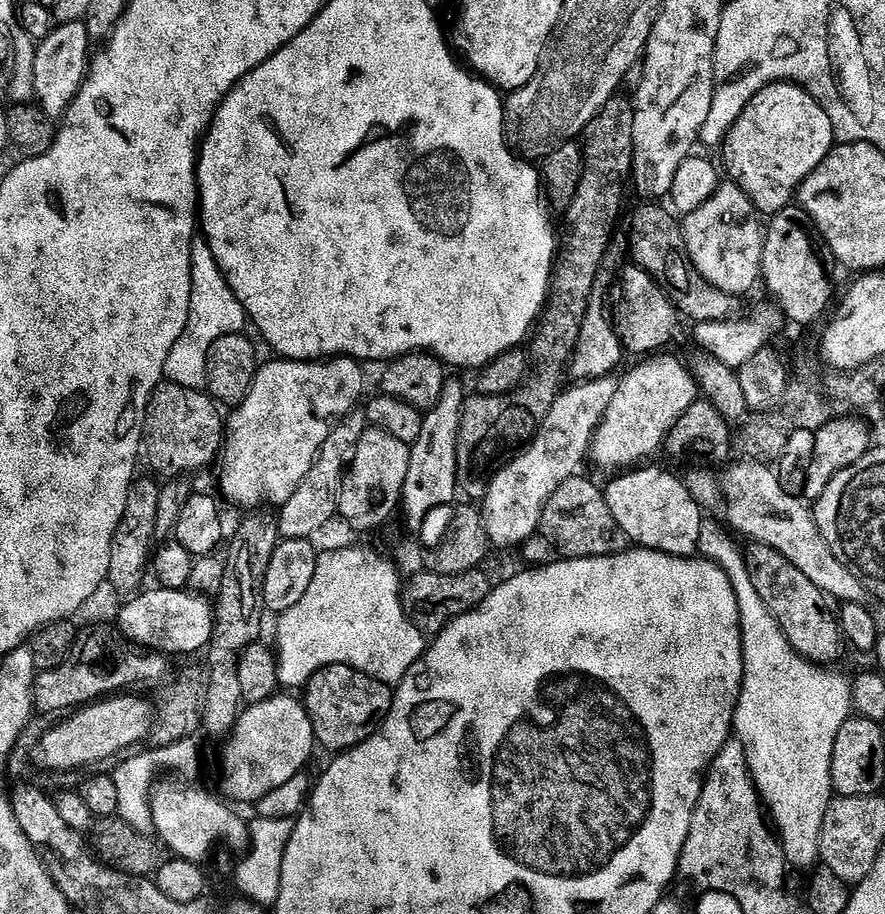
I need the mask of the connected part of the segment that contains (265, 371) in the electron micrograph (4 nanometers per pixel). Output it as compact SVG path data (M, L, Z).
M341 356L339 358L328 358L328 359L325 359L323 362L313 362L311 360L285 360L283 358L272 358L272 361L270 361L269 364L261 363L259 367L257 367L256 377L254 378L254 382L252 383L252 389L250 390L250 394L244 399L243 402L235 405L233 412L236 412L236 413L234 413L232 417L229 415L226 420L226 435L224 438L224 446L222 449L222 455L219 457L219 460L218 460L218 465L220 464L220 488L222 491L224 491L225 498L228 500L233 500L233 502L236 503L237 506L240 508L252 508L248 510L259 509L259 508L256 508L259 506L259 504L272 503L273 506L279 506L279 505L286 503L290 499L290 497L293 496L294 493L296 493L296 491L298 490L298 486L306 478L306 474L312 468L312 463L314 463L314 461L316 460L316 457L319 456L320 454L320 447L324 445L324 443L326 442L326 438L328 437L328 435L331 434L333 428L335 428L336 425L340 423L340 419L343 416L348 415L349 412L353 411L353 409L355 409L357 405L359 405L356 403L359 402L360 395L362 395L364 392L364 372L360 368L363 368L361 361L354 360L352 359L351 356Z

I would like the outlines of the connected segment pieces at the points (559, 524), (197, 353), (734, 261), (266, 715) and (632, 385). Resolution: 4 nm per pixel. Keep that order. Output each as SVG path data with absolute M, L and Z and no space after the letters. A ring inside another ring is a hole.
M571 476L558 486L558 490L554 490L540 519L540 532L544 539L554 545L557 553L566 560L617 556L620 552L629 551L628 535L622 530L622 526L618 526L614 514L610 514L604 488L592 480L587 480L586 476Z
M203 238L193 240L190 318L188 319L188 325L182 334L182 338L178 338L178 342L174 342L174 346L170 350L170 358L166 358L164 375L167 383L186 386L190 390L198 390L199 392L205 391L208 386L208 355L214 346L214 342L218 342L218 338L222 338L223 336L235 336L243 333L245 331L244 324L247 325L248 323L248 314L245 312L242 302L238 302L234 290L229 286L228 279L225 278L223 270L218 266L218 262L214 258L207 240Z
M723 183L718 191L706 201L701 208L687 213L683 217L684 246L687 259L691 260L695 275L700 276L706 284L711 284L722 292L727 292L733 298L739 298L743 292L751 290L755 284L762 280L760 267L764 257L764 233L761 213L757 205L752 203L750 197L737 184Z
M277 694L261 704L245 707L236 724L232 727L230 735L223 741L224 757L220 760L220 790L219 795L225 801L236 804L255 805L256 801L266 798L270 790L278 790L278 786L290 782L298 773L305 771L309 766L308 759L312 751L317 751L314 726L308 717L308 710L299 699L294 700L293 695Z
M668 354L649 355L636 362L624 377L619 377L614 398L610 398L610 406L596 428L596 435L592 438L591 457L594 460L596 458L602 467L622 470L645 461L642 459L654 455L658 450L661 451L668 431L678 422L678 418L682 418L682 414L686 414L686 410L690 410L690 406L700 396L700 387L696 384L691 367L685 361L683 364L676 356L664 355Z

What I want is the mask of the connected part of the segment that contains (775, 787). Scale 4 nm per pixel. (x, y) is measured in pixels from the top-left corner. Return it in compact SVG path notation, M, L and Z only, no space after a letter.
M705 518L702 522L698 552L703 559L712 560L724 571L726 578L730 578L734 586L734 598L738 598L740 629L744 643L744 684L740 687L740 702L736 705L734 736L744 747L748 768L752 772L752 781L756 783L756 791L770 813L771 823L778 833L788 864L811 869L817 863L820 854L822 822L834 799L834 738L838 738L838 730L842 730L842 726L854 712L852 680L840 672L831 672L834 671L831 667L812 663L790 646L786 634L782 634L780 624L772 617L770 610L766 610L766 602L758 598L750 582L741 545L736 545L737 537L719 519L717 520Z

